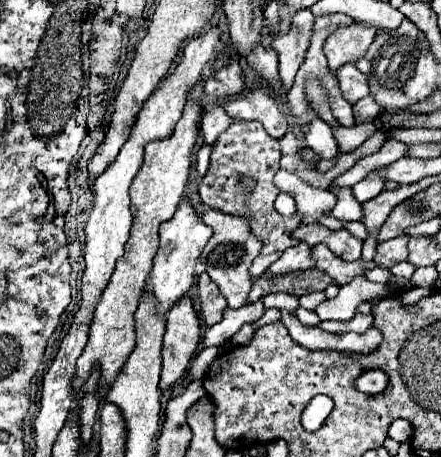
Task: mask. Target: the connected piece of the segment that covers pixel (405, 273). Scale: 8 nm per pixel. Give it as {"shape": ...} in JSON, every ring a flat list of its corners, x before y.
{"shape":[[404,261,404,263,396,263,390,271,392,271,392,275,394,277,404,277,404,279,410,279,412,277,412,273,414,273,414,265,412,263,408,263,408,261]]}

